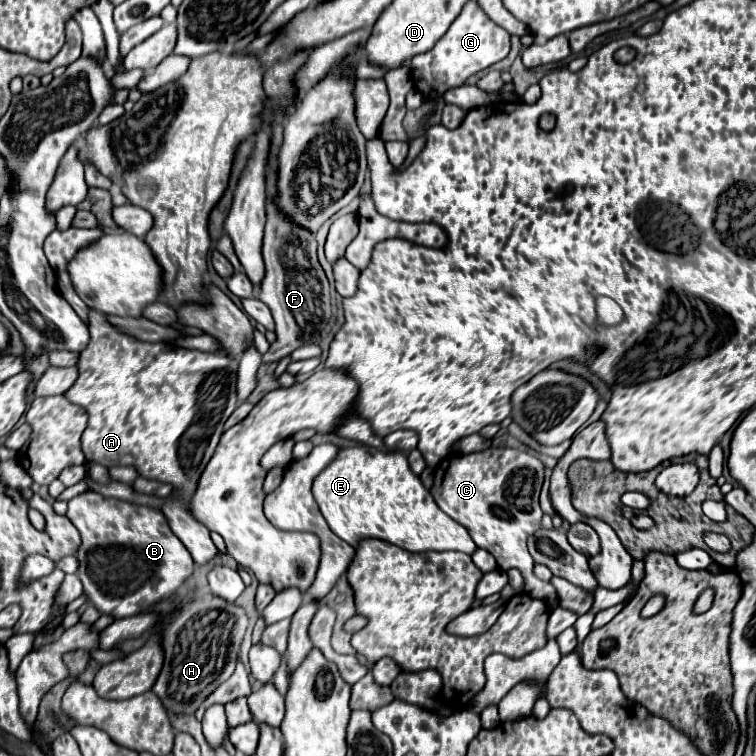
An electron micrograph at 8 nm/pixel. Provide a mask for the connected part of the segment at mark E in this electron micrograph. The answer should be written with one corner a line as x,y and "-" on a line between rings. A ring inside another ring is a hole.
366,445
344,447
314,479
312,493
328,527
352,547
360,537
376,537
410,553
462,551
472,555
476,551
468,531
444,515
420,477
412,473
406,453
382,453

